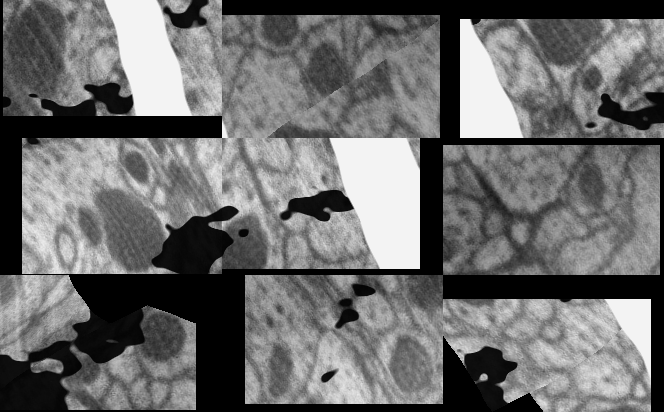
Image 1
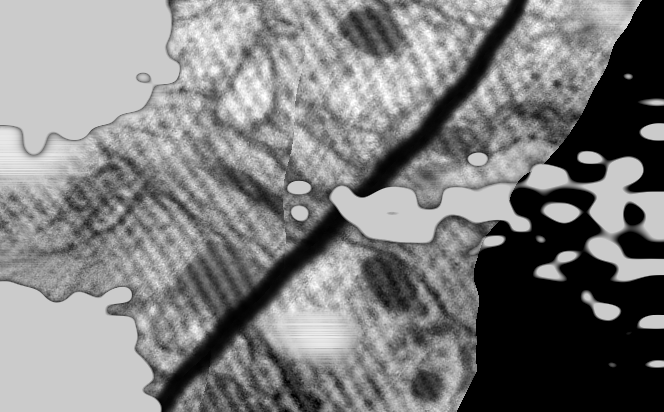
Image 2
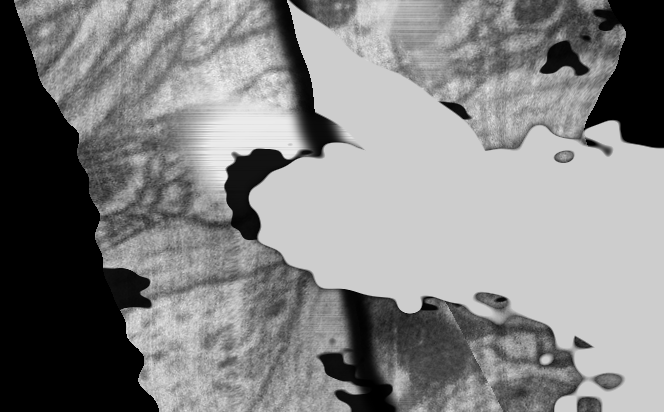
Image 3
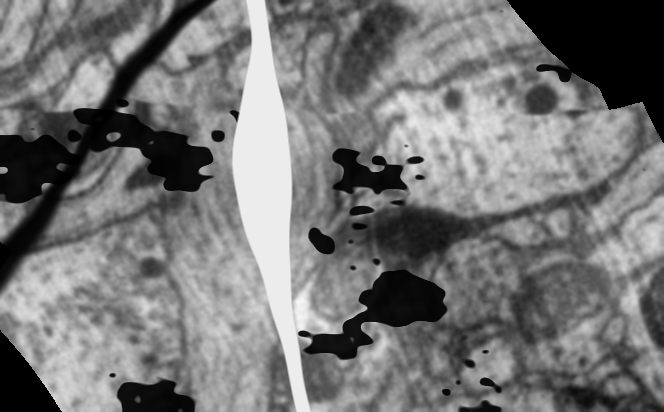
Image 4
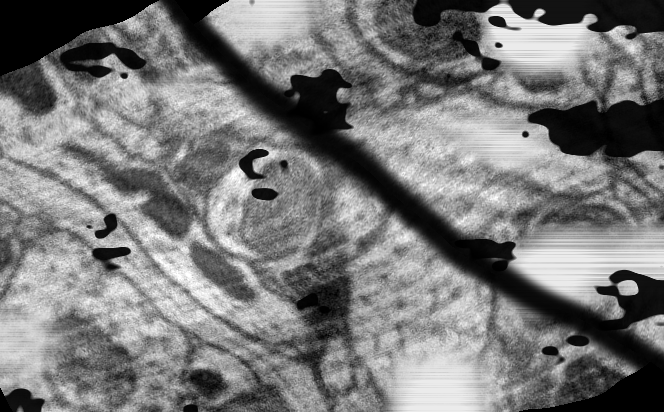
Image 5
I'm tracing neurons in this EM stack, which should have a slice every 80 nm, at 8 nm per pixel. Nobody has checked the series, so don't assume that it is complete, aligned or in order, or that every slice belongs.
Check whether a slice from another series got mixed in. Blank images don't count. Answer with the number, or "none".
1

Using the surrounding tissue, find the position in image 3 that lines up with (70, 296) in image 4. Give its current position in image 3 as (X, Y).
(184, 343)

